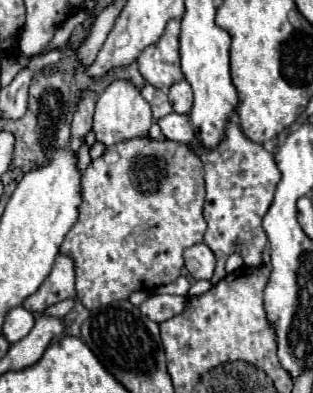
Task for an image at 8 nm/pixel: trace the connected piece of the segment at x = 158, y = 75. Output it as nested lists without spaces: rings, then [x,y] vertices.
[[[180,19],[168,21],[162,37],[148,45],[140,57],[138,57],[138,67],[144,79],[158,87],[158,89],[168,89],[172,83],[184,79],[182,69],[180,69]]]

